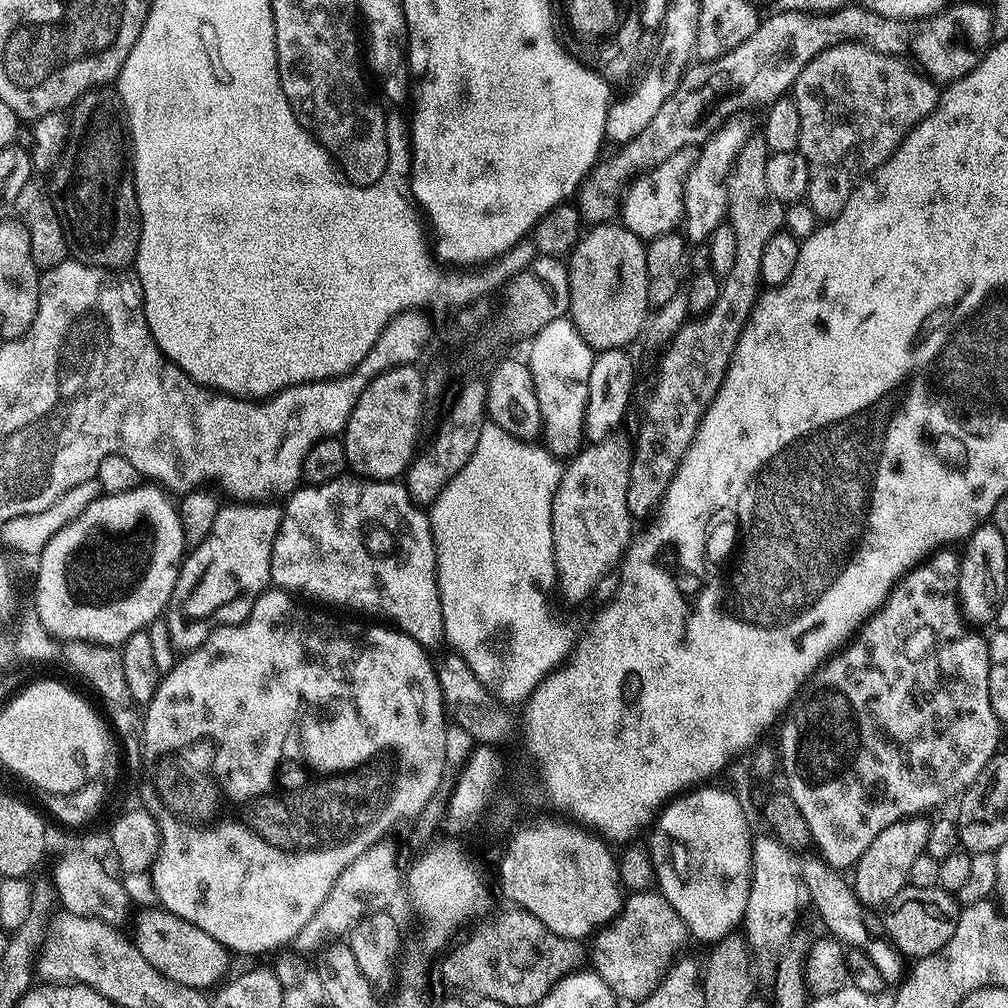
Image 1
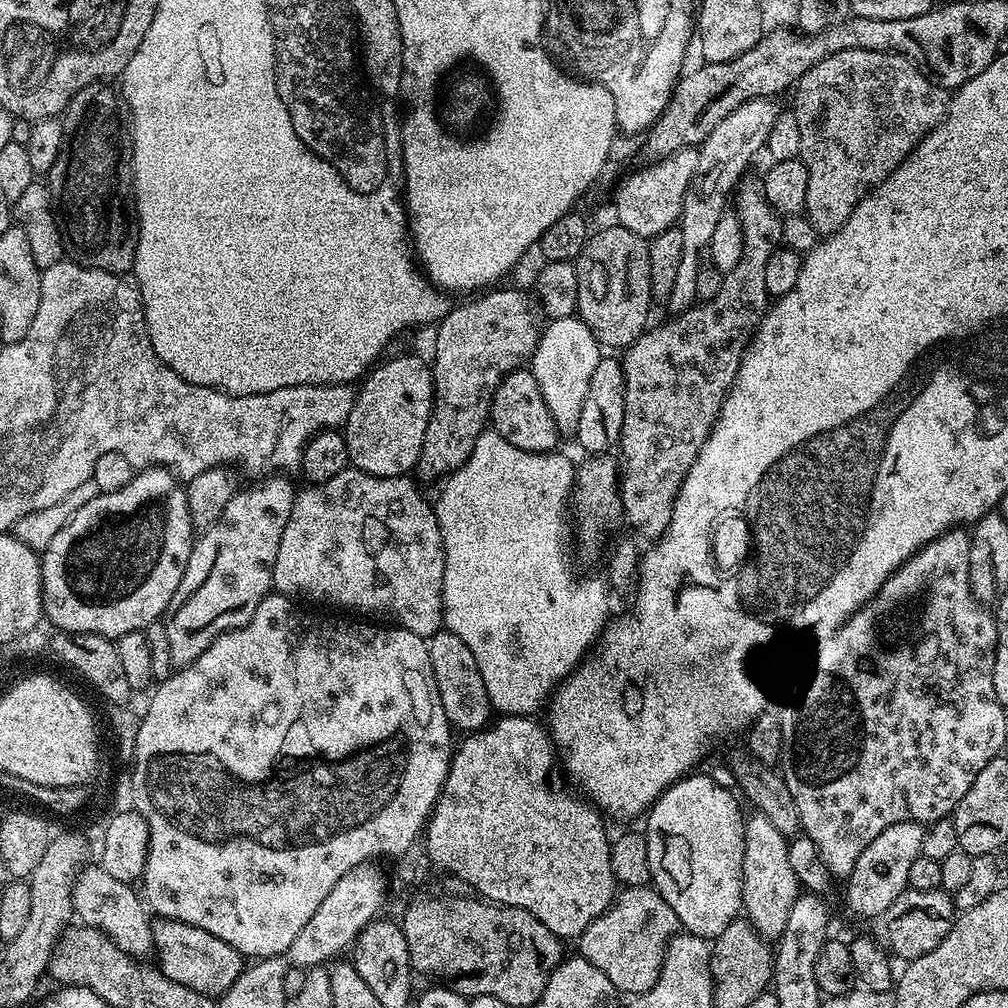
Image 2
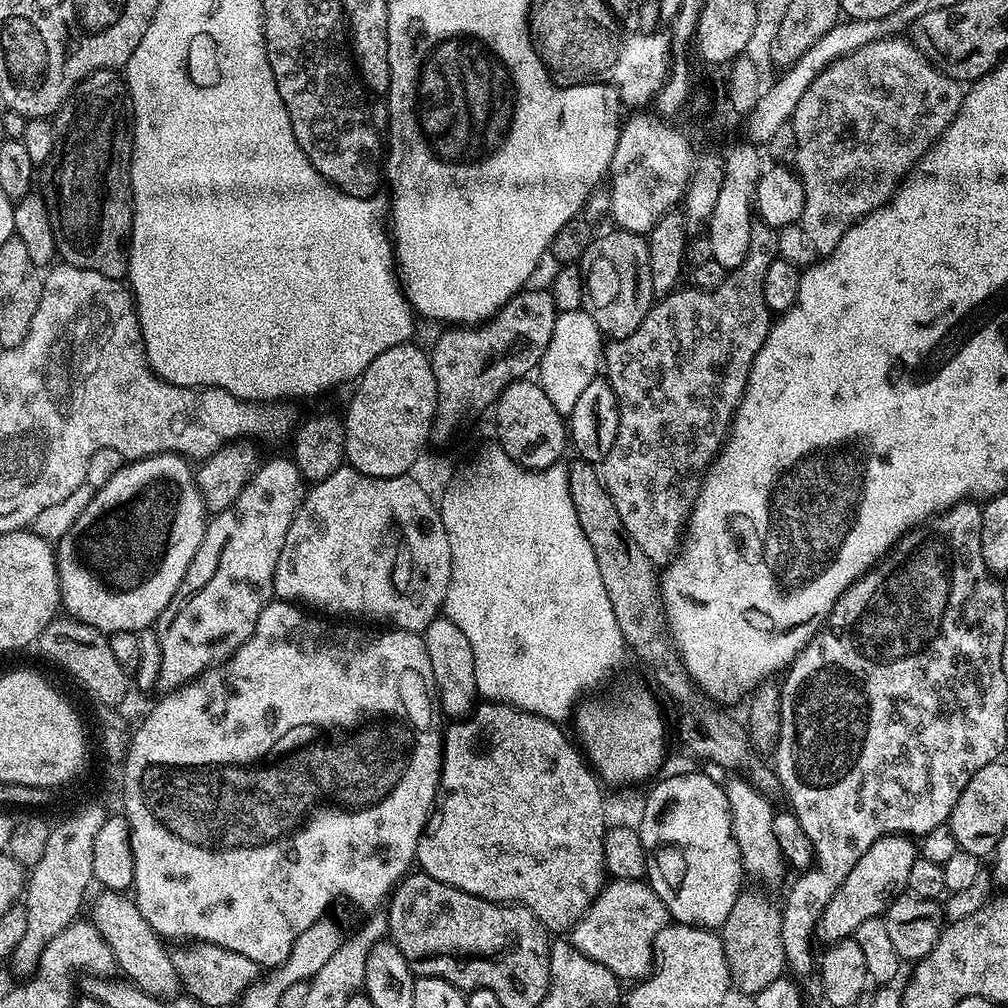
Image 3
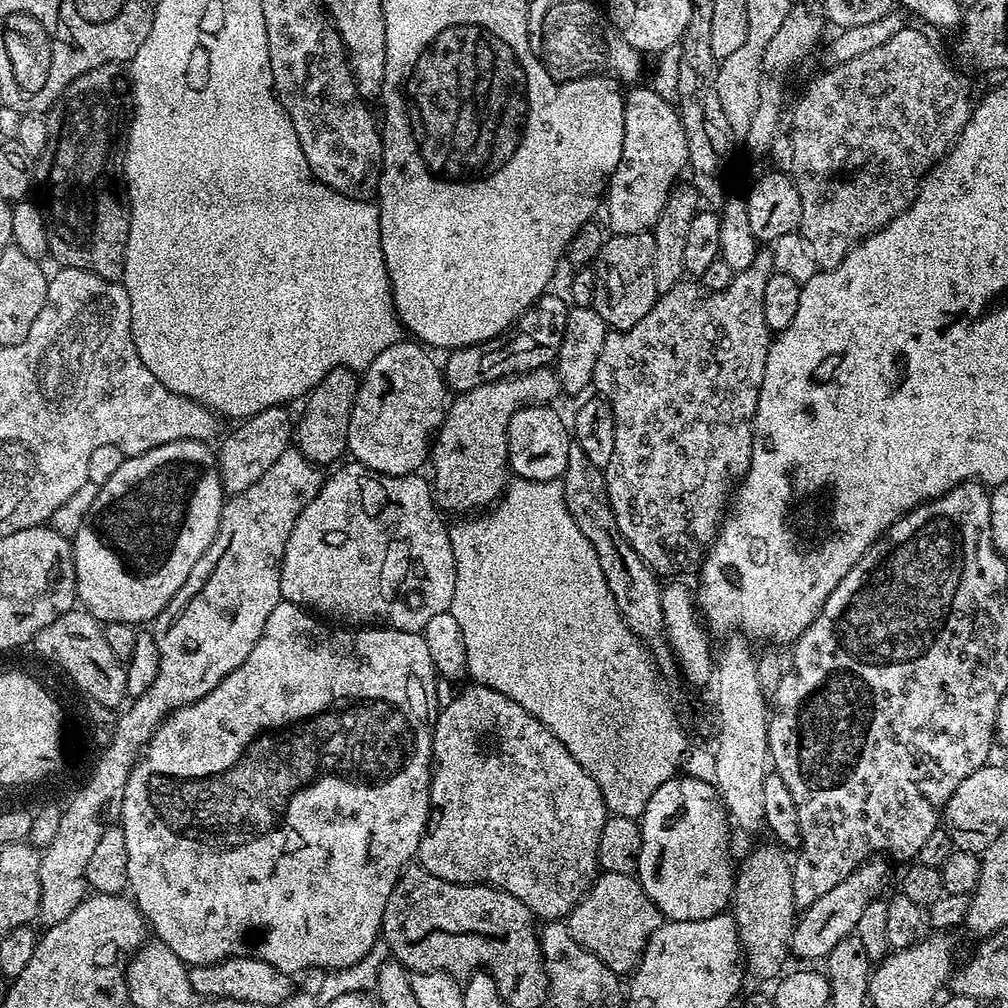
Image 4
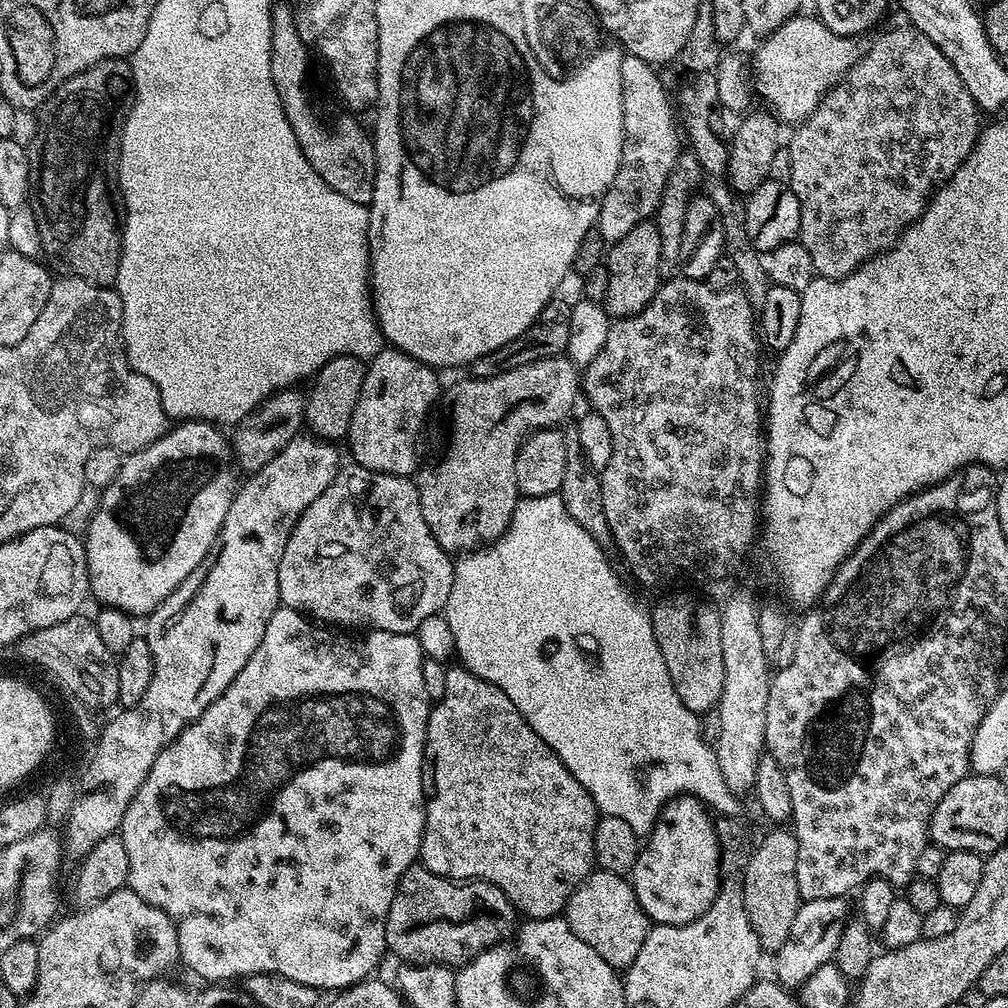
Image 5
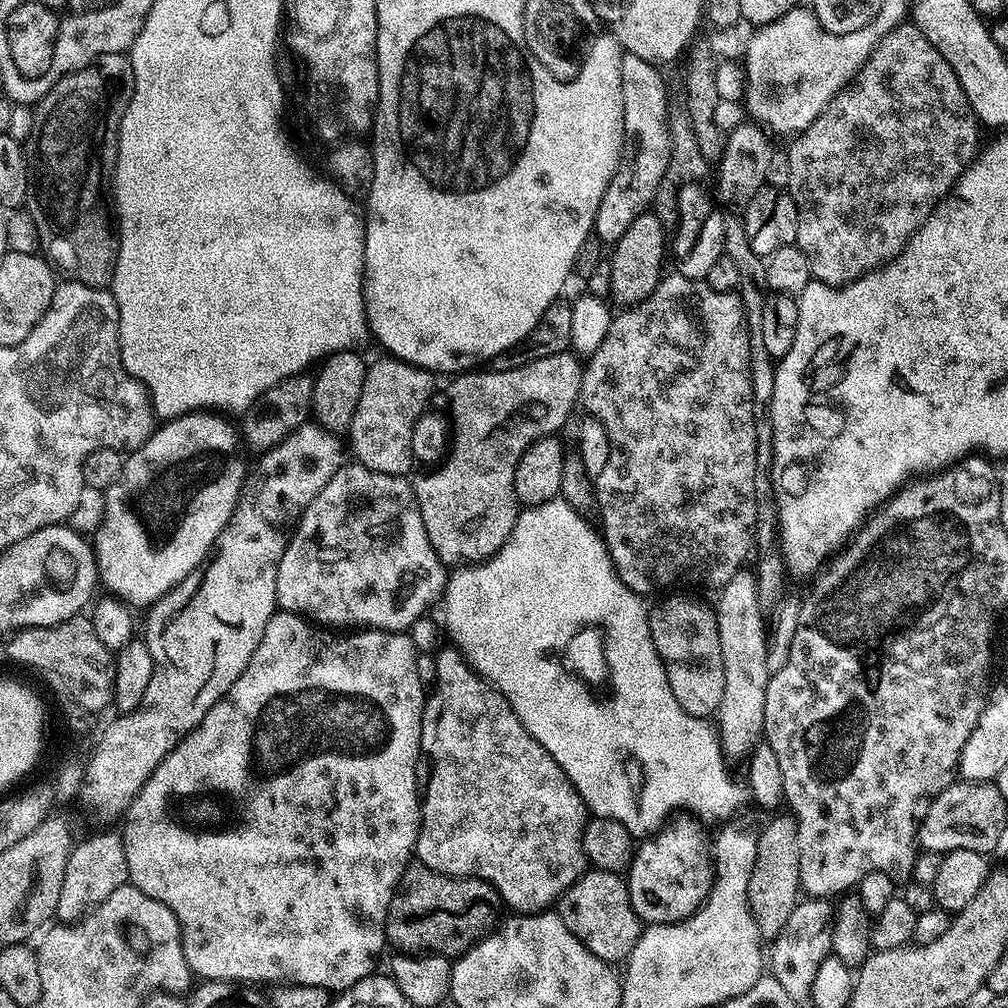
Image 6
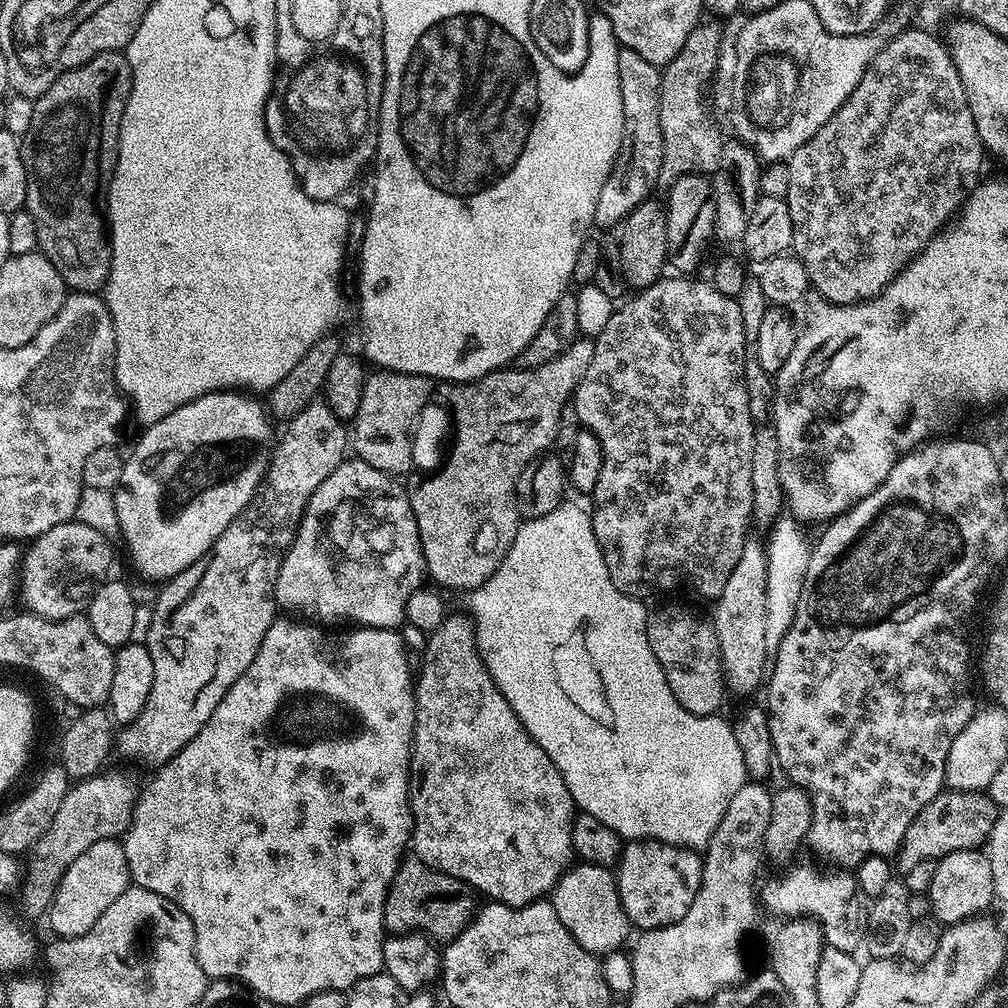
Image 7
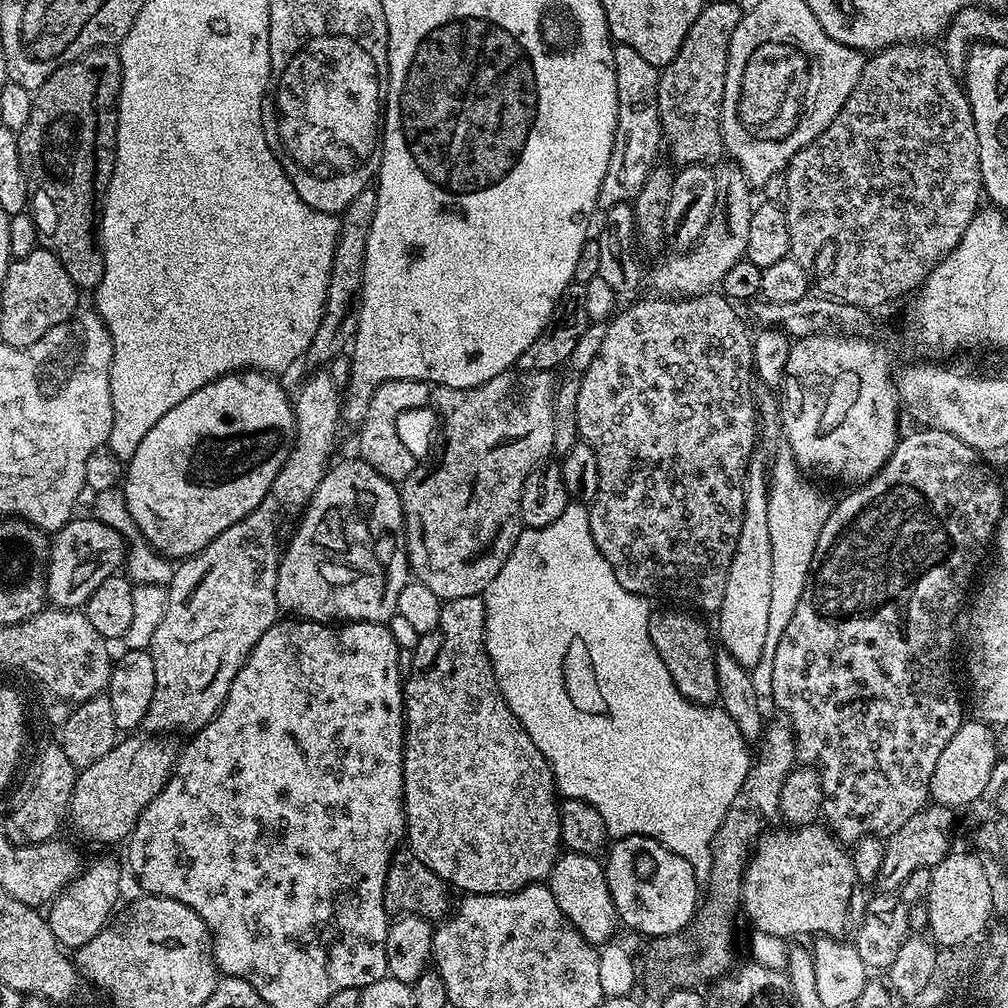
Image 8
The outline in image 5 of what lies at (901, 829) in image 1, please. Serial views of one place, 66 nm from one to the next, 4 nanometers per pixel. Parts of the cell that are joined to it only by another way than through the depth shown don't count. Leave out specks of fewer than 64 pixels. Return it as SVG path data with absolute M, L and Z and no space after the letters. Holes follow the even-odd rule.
M835 896L801 903L798 914L794 914L794 926L790 926L790 934L786 934L786 942L782 942L782 946L774 954L775 979L785 988L799 989L822 965L833 963L838 942L844 933L844 925L849 919L848 902L843 896Z

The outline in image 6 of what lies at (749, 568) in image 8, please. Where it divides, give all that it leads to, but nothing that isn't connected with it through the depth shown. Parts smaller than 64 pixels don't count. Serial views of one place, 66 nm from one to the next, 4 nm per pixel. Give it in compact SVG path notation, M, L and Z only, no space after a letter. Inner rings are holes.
M741 570L734 574L734 578L730 578L730 582L726 582L726 586L719 589L718 596L720 601L714 604L714 611L716 613L718 624L718 637L721 639L722 650L722 664L725 666L725 690L723 691L720 708L718 711L718 735L720 738L720 745L724 750L727 757L732 756L743 757L746 753L750 752L753 746L757 743L758 737L764 730L764 707L766 706L766 686L768 685L768 677L770 675L770 667L768 668L768 654L770 658L770 636L766 631L766 616L760 612L758 604L758 586L756 585L756 573L752 570Z

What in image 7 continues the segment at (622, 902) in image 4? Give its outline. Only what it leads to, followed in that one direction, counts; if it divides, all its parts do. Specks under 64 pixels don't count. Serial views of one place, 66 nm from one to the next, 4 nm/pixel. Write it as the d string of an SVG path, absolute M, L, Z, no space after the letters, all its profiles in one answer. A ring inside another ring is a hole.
M576 862L562 874L562 878L550 893L554 914L574 934L578 946L591 952L597 958L604 958L607 952L616 952L628 940L630 921L618 894L616 877L612 868L597 864Z

